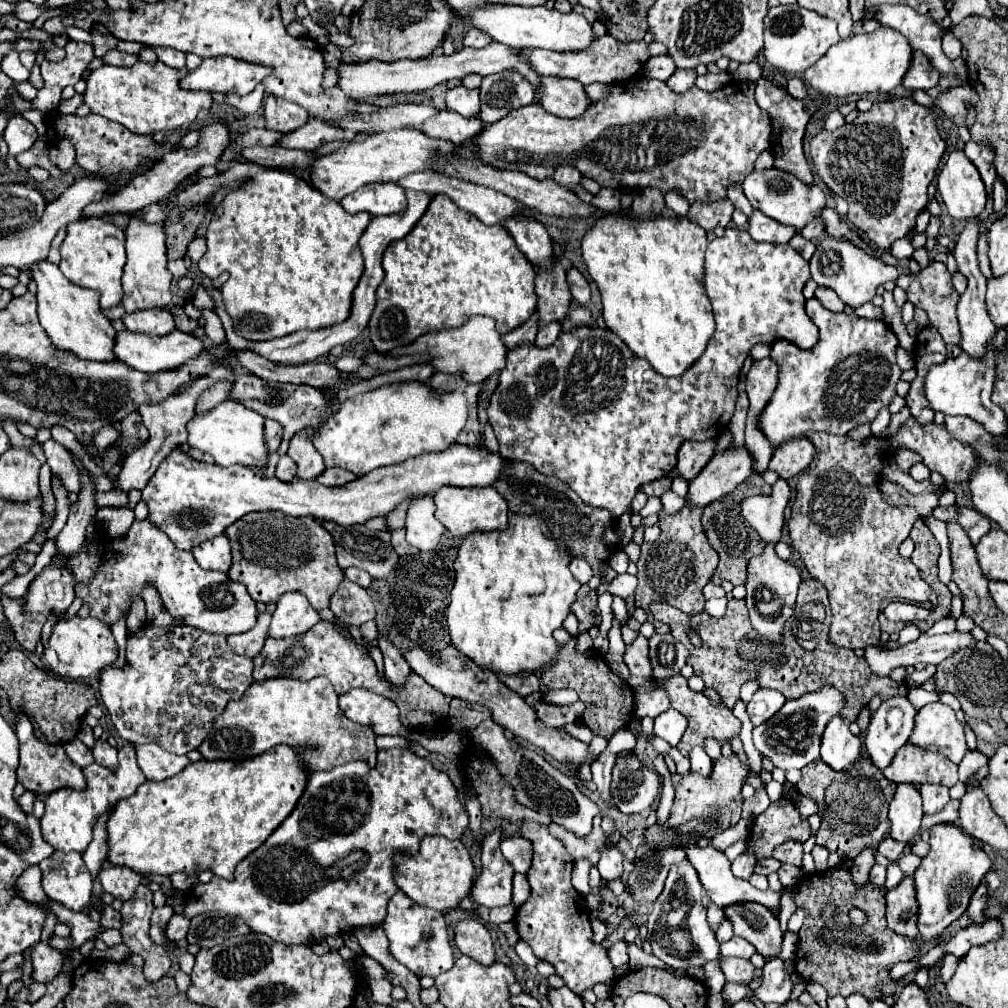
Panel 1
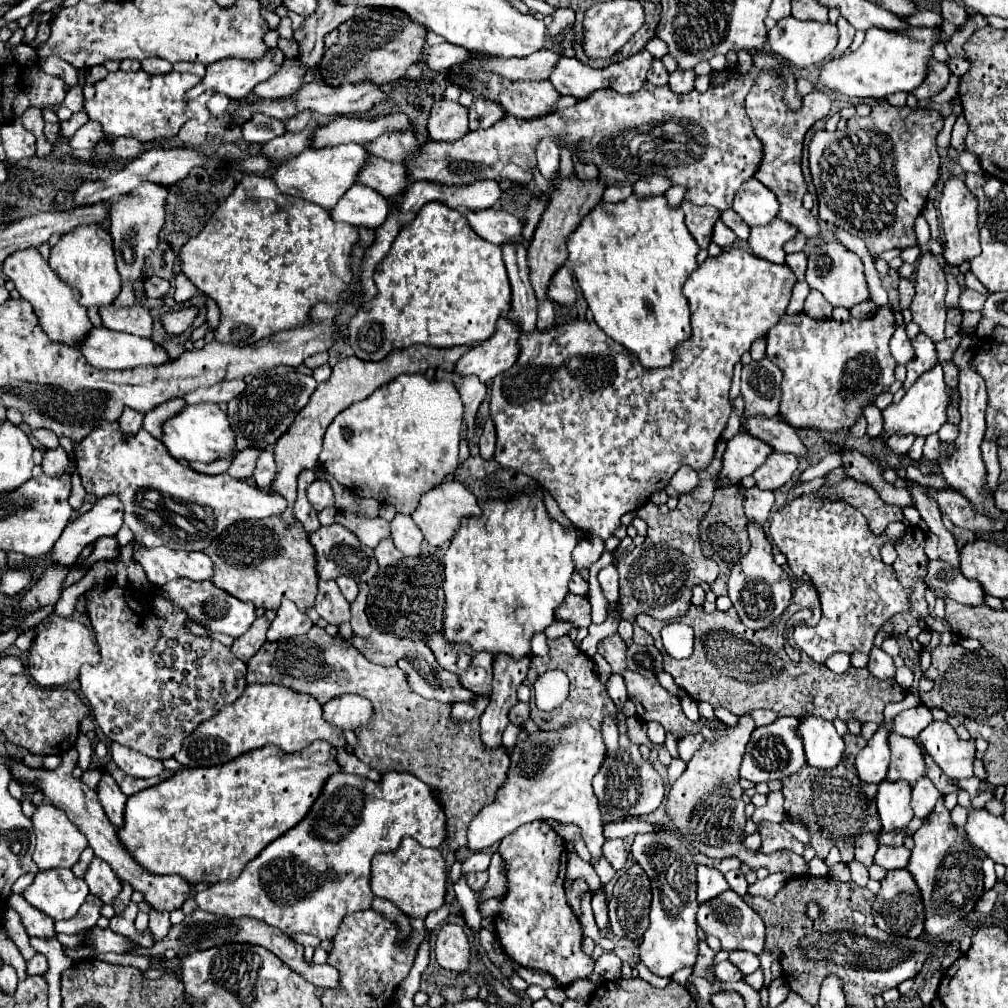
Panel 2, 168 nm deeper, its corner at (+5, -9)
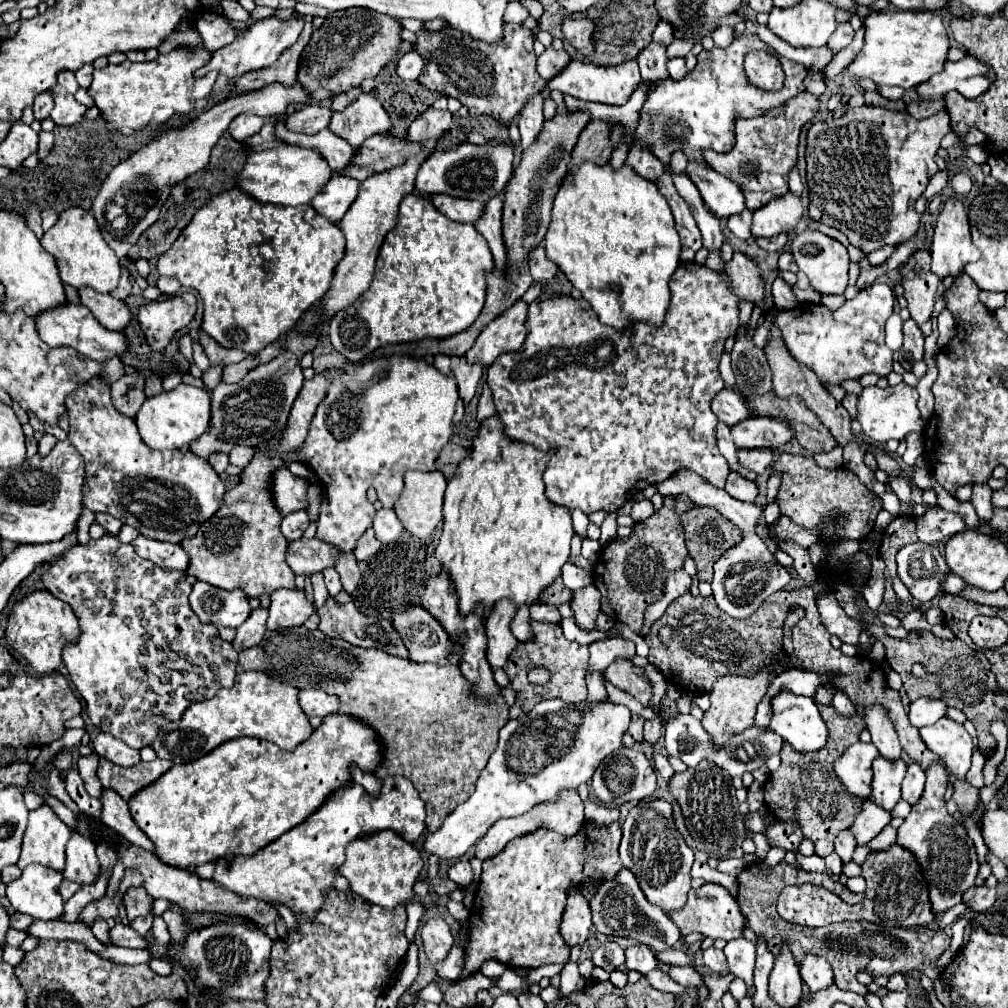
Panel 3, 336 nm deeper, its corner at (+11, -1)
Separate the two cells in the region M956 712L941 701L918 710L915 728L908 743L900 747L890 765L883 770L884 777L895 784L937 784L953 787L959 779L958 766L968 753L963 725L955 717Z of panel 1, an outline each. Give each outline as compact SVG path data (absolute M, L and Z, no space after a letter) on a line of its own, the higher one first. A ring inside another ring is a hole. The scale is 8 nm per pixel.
M941 701L925 705L918 710L908 742L922 749L938 751L959 766L968 753L968 746L964 727L955 713Z
M910 742L898 749L883 774L895 784L915 786L937 784L950 788L959 779L956 763L952 763L938 751L922 749Z

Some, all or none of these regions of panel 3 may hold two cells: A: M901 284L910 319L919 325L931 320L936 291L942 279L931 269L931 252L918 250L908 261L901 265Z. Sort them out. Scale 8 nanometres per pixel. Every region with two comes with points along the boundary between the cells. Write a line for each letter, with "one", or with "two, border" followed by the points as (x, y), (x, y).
A: one

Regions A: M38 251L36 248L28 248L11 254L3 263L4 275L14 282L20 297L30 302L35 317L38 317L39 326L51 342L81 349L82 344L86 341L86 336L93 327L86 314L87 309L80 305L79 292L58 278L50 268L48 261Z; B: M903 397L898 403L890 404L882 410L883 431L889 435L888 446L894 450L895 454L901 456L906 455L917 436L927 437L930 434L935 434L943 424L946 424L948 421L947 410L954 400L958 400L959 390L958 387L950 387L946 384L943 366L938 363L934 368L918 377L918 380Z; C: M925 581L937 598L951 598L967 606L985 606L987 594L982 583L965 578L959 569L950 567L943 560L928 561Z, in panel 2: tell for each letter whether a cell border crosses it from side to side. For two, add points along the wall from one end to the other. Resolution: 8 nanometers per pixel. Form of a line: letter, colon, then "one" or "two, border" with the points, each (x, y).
A: one
B: two, border (889, 436), (893, 433), (913, 433), (916, 436)
C: one

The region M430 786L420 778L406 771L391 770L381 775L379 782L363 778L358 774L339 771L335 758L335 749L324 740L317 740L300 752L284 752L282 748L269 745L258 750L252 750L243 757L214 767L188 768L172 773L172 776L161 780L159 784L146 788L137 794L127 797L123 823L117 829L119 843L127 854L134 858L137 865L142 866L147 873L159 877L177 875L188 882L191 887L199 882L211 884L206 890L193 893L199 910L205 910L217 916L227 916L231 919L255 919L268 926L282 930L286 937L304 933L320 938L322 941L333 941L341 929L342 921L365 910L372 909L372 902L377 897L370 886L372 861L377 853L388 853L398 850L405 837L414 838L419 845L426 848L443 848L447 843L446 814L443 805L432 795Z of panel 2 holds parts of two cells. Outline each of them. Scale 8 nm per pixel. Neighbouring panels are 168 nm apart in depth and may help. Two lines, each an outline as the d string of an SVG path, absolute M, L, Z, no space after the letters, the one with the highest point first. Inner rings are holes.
M317 740L300 752L284 752L269 745L226 764L184 767L159 784L127 797L123 823L117 829L119 843L137 865L159 877L177 875L191 887L199 882L217 884L235 880L268 844L306 817L322 791L323 782L338 772L335 749L324 740Z
M341 771L332 774L323 782L322 791L306 817L268 844L235 880L211 884L206 890L194 892L197 907L217 916L264 922L282 930L286 937L304 933L322 941L333 941L346 917L372 909L372 902L377 898L370 886L375 854L398 850L405 837L414 838L426 848L441 849L446 845L446 814L432 794L430 786L406 771L385 772L379 782Z

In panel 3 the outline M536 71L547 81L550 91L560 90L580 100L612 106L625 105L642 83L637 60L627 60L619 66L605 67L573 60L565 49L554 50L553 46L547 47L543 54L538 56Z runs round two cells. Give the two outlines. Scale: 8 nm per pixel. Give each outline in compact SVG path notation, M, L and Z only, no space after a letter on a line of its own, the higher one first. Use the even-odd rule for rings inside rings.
M553 46L547 47L541 56L537 58L536 71L546 81L552 80L556 75L572 62L573 59L565 49L554 50Z
M573 60L562 70L561 74L556 75L552 80L547 81L550 91L560 90L564 94L571 94L573 97L588 102L599 104L622 106L628 102L633 92L641 85L641 72L637 60L627 60L619 66L599 66L585 63L584 61Z

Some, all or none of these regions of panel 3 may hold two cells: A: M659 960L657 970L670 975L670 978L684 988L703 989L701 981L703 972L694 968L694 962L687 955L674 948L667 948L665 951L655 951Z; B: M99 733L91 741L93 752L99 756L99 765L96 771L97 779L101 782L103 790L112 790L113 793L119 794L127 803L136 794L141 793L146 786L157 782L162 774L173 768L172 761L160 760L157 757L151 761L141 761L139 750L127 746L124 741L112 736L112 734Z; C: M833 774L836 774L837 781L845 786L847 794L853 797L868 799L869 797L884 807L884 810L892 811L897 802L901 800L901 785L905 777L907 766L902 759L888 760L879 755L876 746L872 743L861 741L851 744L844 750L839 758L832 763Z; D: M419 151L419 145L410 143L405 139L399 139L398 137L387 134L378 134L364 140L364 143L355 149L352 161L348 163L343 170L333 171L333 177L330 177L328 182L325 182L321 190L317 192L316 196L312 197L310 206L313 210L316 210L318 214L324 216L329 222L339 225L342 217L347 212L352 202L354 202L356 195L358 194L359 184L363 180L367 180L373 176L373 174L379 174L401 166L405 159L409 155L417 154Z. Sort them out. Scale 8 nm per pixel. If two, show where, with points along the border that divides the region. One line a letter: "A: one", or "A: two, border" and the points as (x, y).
A: two, border (659, 962), (662, 961), (671, 965), (688, 964), (692, 966)
B: two, border (99, 757), (104, 757), (113, 763), (125, 766), (140, 761)
C: two, border (879, 755), (871, 762), (871, 796)
D: two, border (333, 175), (348, 175), (360, 182)

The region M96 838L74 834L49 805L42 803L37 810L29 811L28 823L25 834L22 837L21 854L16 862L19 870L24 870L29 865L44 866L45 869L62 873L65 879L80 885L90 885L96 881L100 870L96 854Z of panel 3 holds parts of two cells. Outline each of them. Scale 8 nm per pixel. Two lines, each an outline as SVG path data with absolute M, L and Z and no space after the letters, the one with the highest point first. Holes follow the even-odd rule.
M42 803L37 810L29 811L28 823L25 834L22 837L21 854L16 862L19 870L24 870L29 865L44 866L45 869L62 873L65 868L65 847L72 835L72 829L68 827L49 805Z
M70 835L65 847L65 868L62 871L65 879L80 885L90 885L96 881L100 870L96 854L96 838Z

